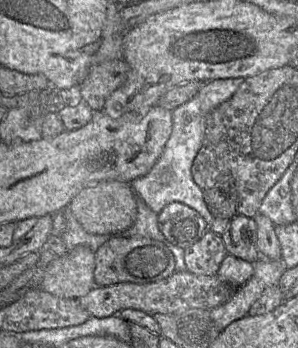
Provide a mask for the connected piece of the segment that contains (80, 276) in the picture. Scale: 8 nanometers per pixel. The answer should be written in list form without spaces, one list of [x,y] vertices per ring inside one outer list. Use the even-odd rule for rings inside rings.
[[[76,246],[45,268],[41,288],[59,298],[79,299],[95,288],[95,252]]]

